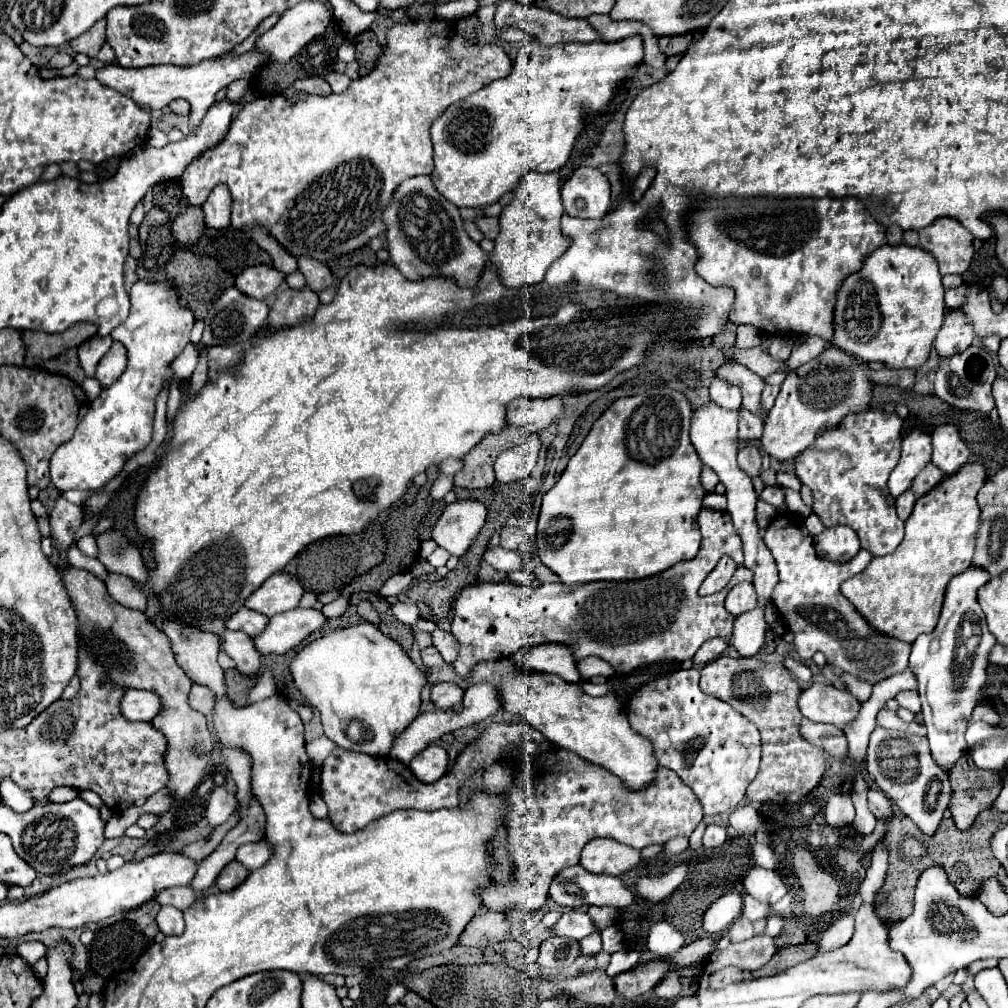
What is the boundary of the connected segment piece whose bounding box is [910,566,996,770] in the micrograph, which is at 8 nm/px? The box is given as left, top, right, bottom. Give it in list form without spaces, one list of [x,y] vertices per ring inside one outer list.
[[[970,566],[968,570],[954,576],[946,588],[946,598],[944,598],[938,626],[934,628],[934,632],[922,634],[912,642],[910,670],[914,672],[916,682],[918,682],[918,694],[922,700],[922,718],[924,718],[924,726],[928,730],[926,738],[930,742],[932,758],[944,770],[950,770],[960,756],[968,754],[968,744],[966,744],[964,734],[966,734],[966,728],[970,724],[972,710],[978,706],[978,696],[982,696],[982,690],[986,686],[988,664],[990,664],[988,654],[996,646],[996,638],[990,634],[986,620],[984,620],[984,612],[976,600],[978,588],[984,586],[988,580],[990,580],[990,574],[978,566]]]

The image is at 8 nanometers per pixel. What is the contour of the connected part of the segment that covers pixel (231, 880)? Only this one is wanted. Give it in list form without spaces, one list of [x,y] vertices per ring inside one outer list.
[[[232,860],[232,862],[222,870],[222,874],[218,874],[216,886],[218,886],[220,892],[230,892],[230,890],[236,888],[238,884],[242,884],[248,874],[250,874],[250,872],[248,872],[246,868],[242,868],[242,864],[238,864],[238,862]]]

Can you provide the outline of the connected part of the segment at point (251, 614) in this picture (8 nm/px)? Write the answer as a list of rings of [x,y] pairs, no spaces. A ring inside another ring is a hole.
[[[240,608],[240,612],[234,614],[226,622],[226,628],[228,630],[242,630],[250,638],[254,638],[254,636],[258,636],[258,632],[262,632],[268,626],[268,622],[270,622],[268,616],[264,616],[260,612],[254,612],[254,610],[248,610],[248,608]]]

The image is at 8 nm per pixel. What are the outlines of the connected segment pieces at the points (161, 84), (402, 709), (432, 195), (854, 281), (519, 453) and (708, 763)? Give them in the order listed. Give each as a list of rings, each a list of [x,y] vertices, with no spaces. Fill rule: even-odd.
[[[250,50],[240,56],[222,56],[214,60],[204,60],[202,64],[190,66],[190,68],[174,68],[174,66],[148,66],[148,68],[122,68],[118,64],[110,64],[96,70],[96,80],[102,86],[108,86],[128,98],[132,98],[140,108],[158,110],[168,106],[174,98],[184,98],[190,102],[193,110],[193,118],[189,120],[190,133],[196,132],[202,116],[206,114],[206,108],[214,104],[214,94],[220,88],[226,88],[230,82],[240,78],[252,78],[258,66],[262,64],[262,54]]]
[[[368,622],[334,630],[306,644],[292,660],[290,674],[302,696],[320,712],[324,734],[332,742],[346,750],[382,756],[388,756],[394,738],[418,716],[420,690],[428,682],[428,674],[408,658],[400,644]],[[352,720],[366,726],[370,740],[352,742],[346,736]]]
[[[412,176],[404,180],[396,188],[390,204],[382,210],[382,222],[386,224],[384,234],[390,262],[404,278],[418,280],[422,276],[452,276],[460,286],[476,284],[488,256],[464,232],[458,208],[434,188],[430,176]]]
[[[880,246],[868,254],[858,272],[852,272],[836,292],[834,306],[834,332],[830,344],[842,348],[864,362],[884,362],[888,368],[920,368],[932,350],[932,342],[942,326],[946,314],[942,276],[938,264],[930,252],[920,246]]]
[[[530,434],[522,444],[516,444],[504,450],[494,464],[494,472],[498,482],[516,482],[524,480],[536,466],[540,452],[538,434]]]
[[[696,668],[690,670],[678,670],[670,676],[661,676],[658,680],[652,680],[642,685],[627,703],[625,710],[632,724],[632,730],[640,736],[648,738],[654,748],[654,758],[658,760],[658,766],[672,768],[686,786],[692,788],[696,798],[702,804],[704,816],[724,814],[734,810],[740,800],[746,794],[748,784],[756,778],[760,768],[760,732],[746,720],[742,714],[734,712],[730,704],[716,700],[714,696],[706,696],[700,690],[700,671]],[[694,740],[700,740],[700,746],[694,748]]]

